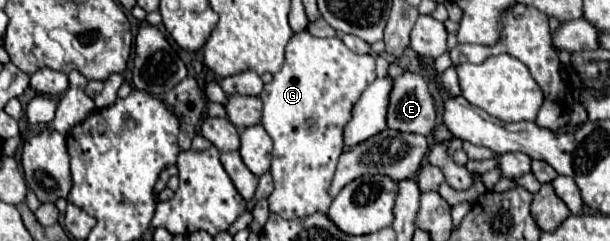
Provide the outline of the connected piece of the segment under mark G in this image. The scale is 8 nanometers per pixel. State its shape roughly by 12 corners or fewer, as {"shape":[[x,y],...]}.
{"shape":[[294,33],[260,99],[270,211],[330,207],[374,57]]}

